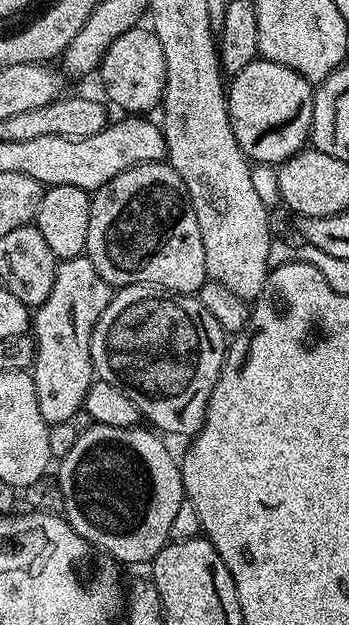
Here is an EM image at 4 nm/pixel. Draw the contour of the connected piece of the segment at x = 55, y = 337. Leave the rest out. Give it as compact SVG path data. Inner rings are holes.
M63 259L58 264L56 281L52 285L52 293L48 293L48 301L41 303L33 312L32 334L35 349L32 374L36 385L36 401L40 405L40 417L44 417L48 425L71 422L76 411L83 408L84 397L96 378L90 352L92 333L96 329L96 321L100 321L100 313L104 313L108 305L111 294L110 284L104 281L104 277L100 277L100 273L96 273L90 259Z

